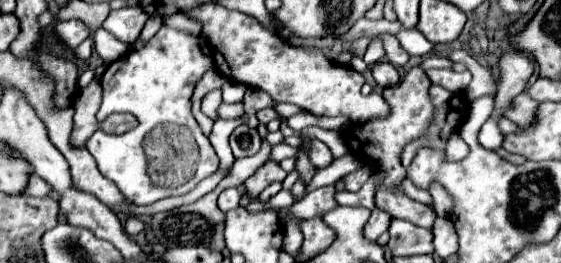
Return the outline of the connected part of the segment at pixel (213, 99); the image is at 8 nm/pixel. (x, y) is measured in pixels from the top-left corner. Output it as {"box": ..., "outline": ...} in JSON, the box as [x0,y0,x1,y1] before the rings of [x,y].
{"box":[202,89,222,119],"outline":[[[216,89],[216,91],[210,91],[204,99],[202,99],[202,111],[210,117],[210,119],[216,119],[218,117],[218,107],[222,103],[222,91]]]}

